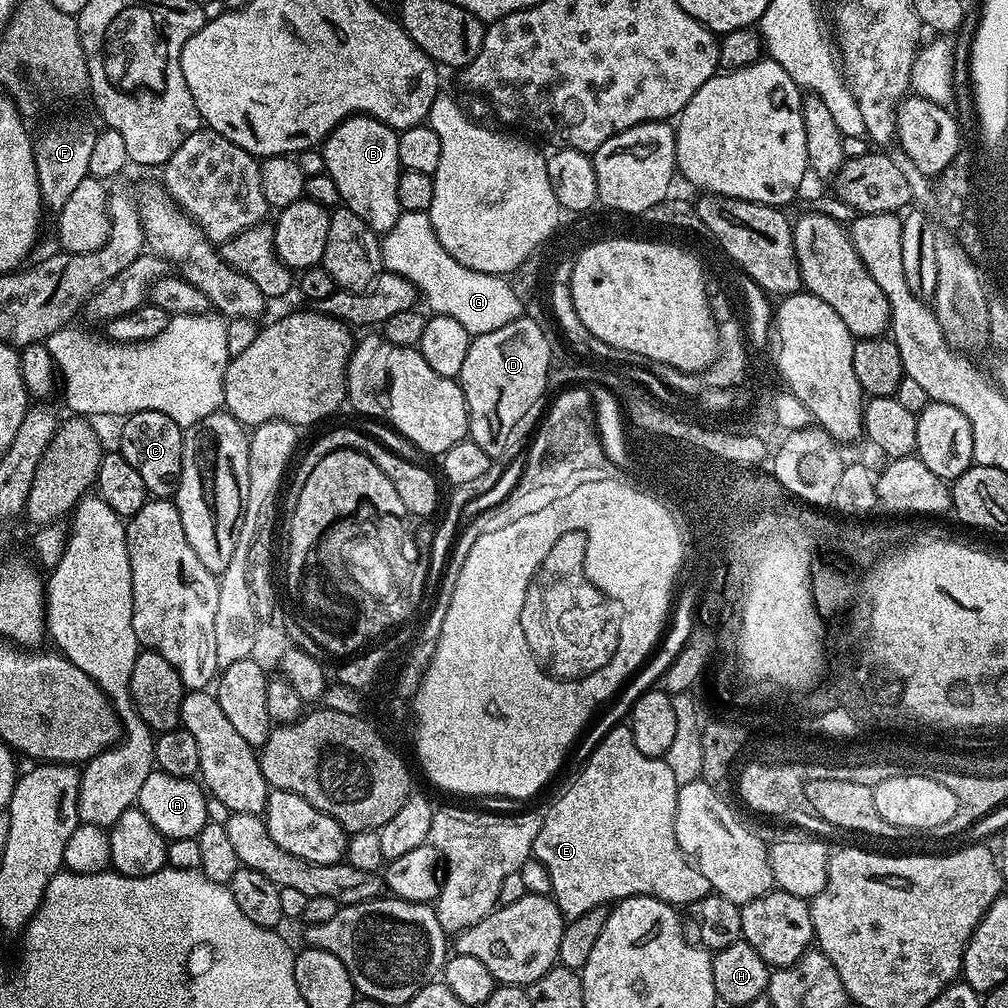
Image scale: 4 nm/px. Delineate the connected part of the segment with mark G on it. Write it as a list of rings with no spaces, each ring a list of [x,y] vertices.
[[[401,212],[398,222],[389,232],[383,233],[380,241],[380,262],[387,271],[406,278],[416,288],[419,299],[428,303],[427,311],[437,316],[454,318],[459,325],[464,326],[471,337],[490,334],[490,330],[498,330],[506,326],[506,322],[519,320],[522,315],[522,305],[518,294],[514,294],[511,283],[503,276],[482,274],[478,270],[470,270],[458,262],[442,246],[434,226],[430,226],[427,212]]]

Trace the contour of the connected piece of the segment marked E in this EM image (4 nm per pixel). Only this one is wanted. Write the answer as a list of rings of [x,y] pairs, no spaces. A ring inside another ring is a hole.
[[[621,722],[616,725],[614,730],[610,730],[610,734],[606,734],[606,738],[602,738],[602,742],[598,742],[594,754],[590,754],[590,758],[583,761],[582,767],[584,769],[573,778],[572,785],[549,806],[548,812],[543,813],[542,830],[538,830],[538,838],[534,838],[532,843],[532,856],[538,862],[542,862],[542,866],[546,866],[546,870],[550,870],[552,896],[560,908],[560,913],[564,915],[565,921],[576,920],[590,910],[615,905],[631,896],[653,896],[673,906],[681,906],[680,904],[691,906],[709,896],[712,892],[710,882],[706,882],[706,878],[700,869],[678,846],[678,838],[676,837],[676,793],[678,785],[674,778],[674,770],[670,770],[667,762],[663,758],[642,754],[642,750],[638,750],[638,745],[634,743],[631,727],[627,723]]]

